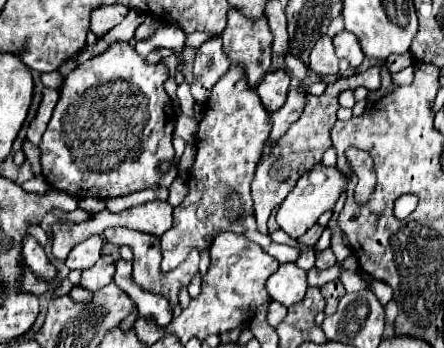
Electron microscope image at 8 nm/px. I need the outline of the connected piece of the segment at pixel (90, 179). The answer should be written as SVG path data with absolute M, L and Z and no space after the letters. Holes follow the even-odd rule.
M115 43L105 53L81 63L75 71L71 71L65 79L59 101L53 109L53 117L39 145L41 167L47 185L69 193L75 199L113 199L149 187L169 187L177 177L177 169L173 165L175 151L171 145L175 111L173 101L163 89L167 77L169 75L163 63L147 65L129 43ZM161 161L171 163L171 169L165 175L159 175L155 169Z

